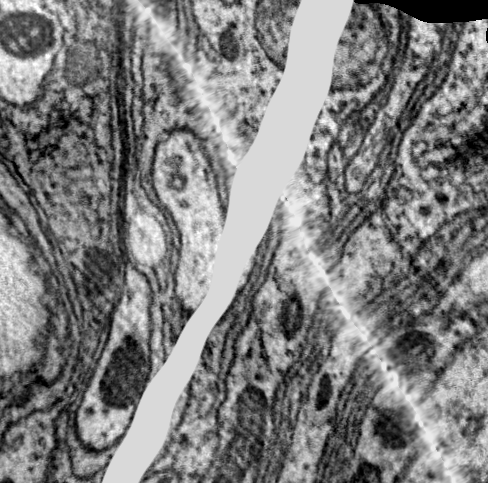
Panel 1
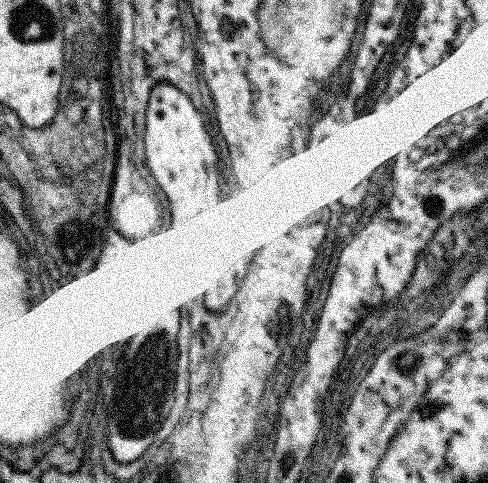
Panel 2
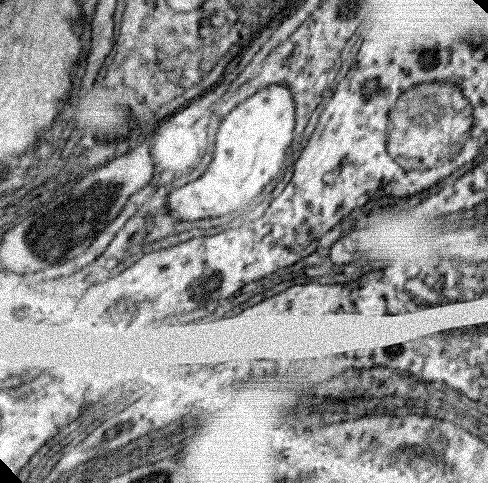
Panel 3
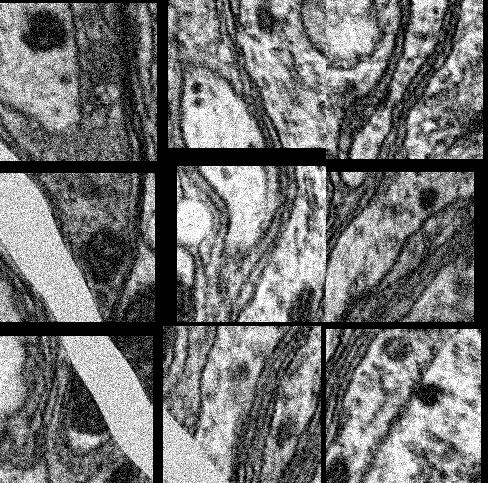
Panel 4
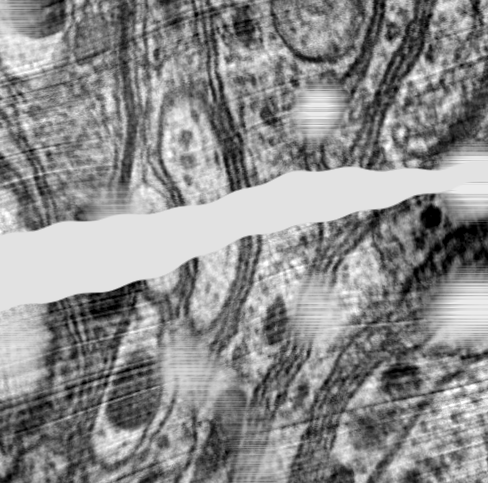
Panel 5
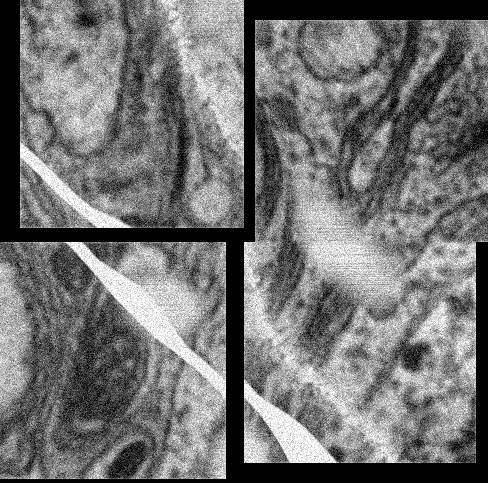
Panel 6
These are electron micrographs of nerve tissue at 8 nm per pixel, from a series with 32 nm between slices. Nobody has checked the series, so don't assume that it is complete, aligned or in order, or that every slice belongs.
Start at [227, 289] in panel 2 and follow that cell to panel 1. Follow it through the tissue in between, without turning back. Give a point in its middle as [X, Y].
[183, 182]

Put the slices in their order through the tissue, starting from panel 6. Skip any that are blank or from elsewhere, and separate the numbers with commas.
6, 4, 2, 3, 5, 1

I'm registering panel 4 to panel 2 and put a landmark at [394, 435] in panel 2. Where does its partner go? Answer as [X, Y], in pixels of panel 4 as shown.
[396, 418]

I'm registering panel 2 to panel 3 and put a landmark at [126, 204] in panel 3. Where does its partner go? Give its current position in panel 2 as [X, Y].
[176, 345]

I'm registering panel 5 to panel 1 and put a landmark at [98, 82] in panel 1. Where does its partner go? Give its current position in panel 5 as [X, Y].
[105, 54]

